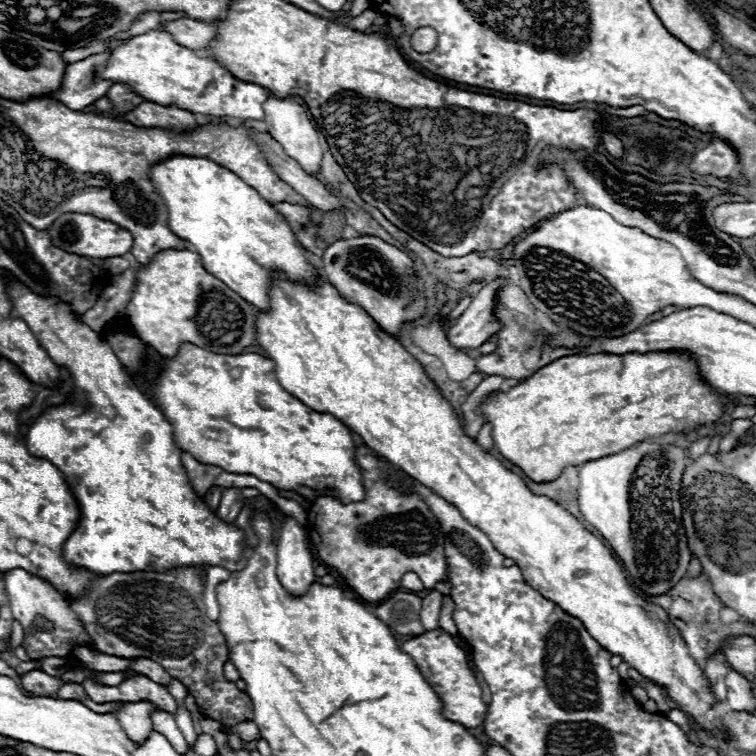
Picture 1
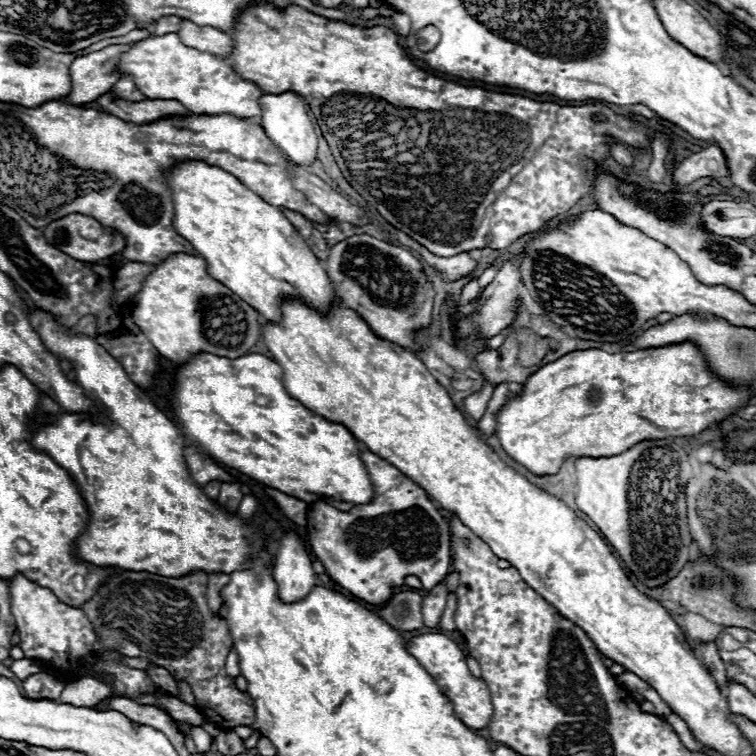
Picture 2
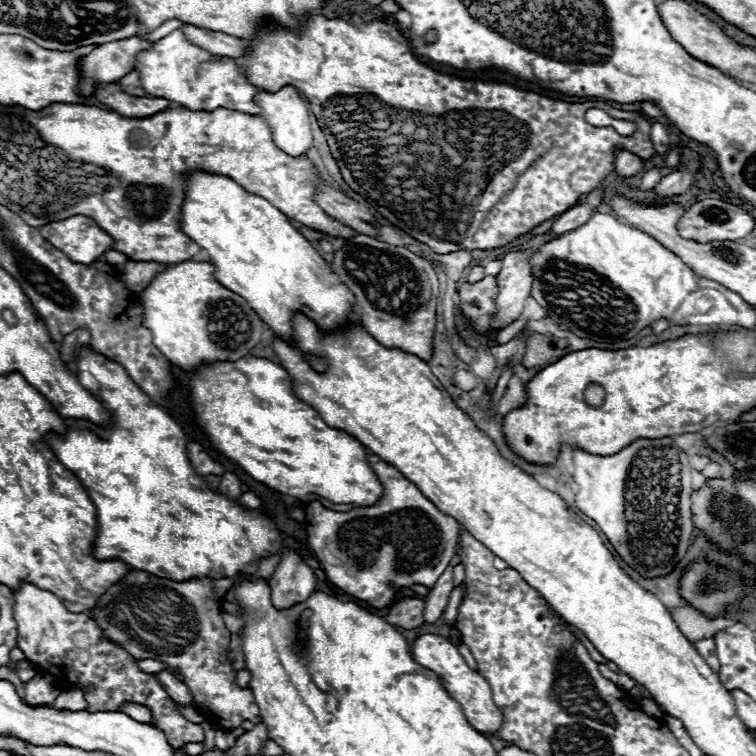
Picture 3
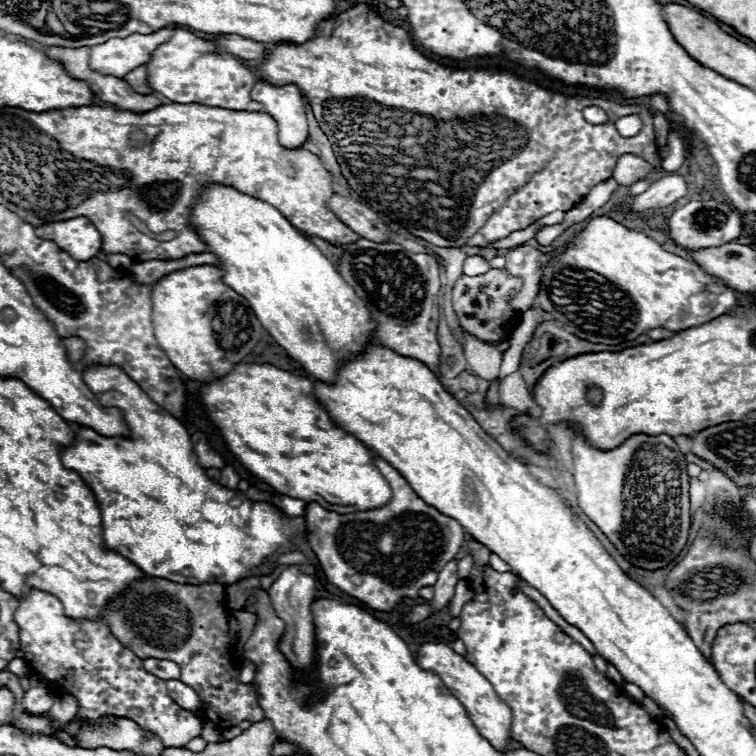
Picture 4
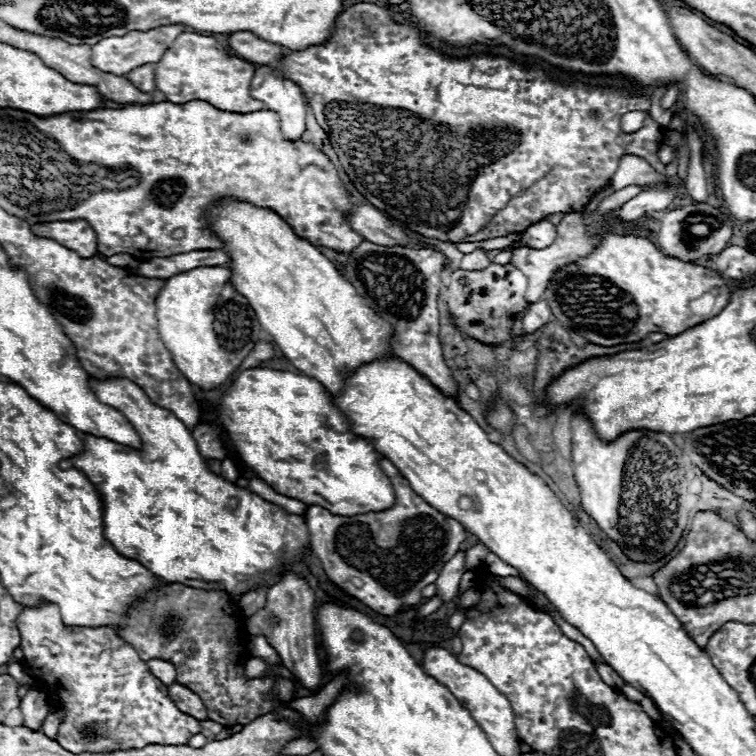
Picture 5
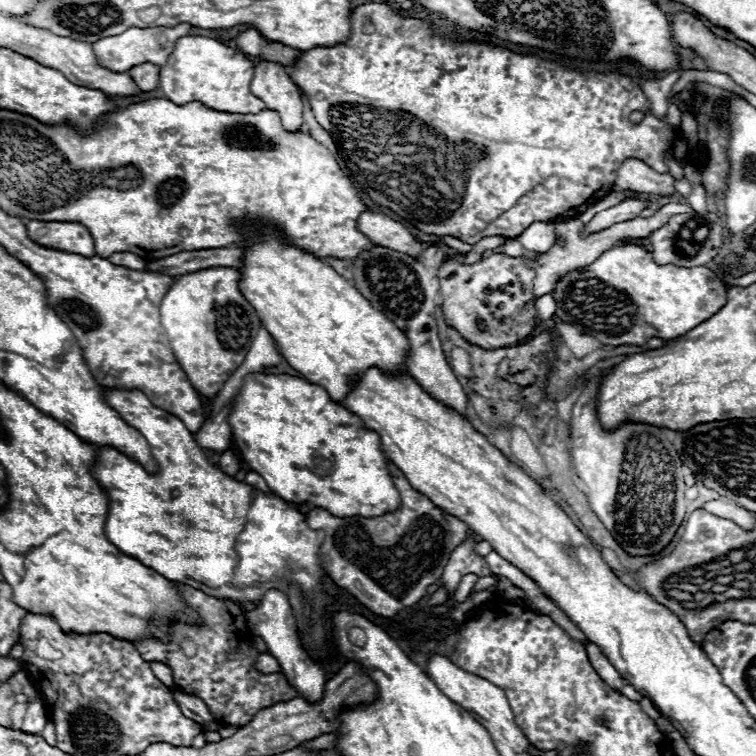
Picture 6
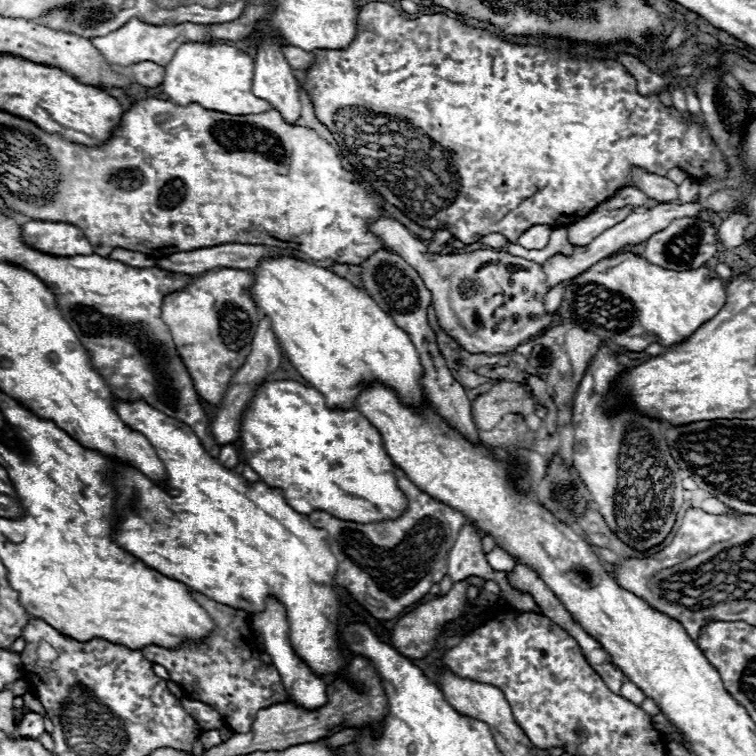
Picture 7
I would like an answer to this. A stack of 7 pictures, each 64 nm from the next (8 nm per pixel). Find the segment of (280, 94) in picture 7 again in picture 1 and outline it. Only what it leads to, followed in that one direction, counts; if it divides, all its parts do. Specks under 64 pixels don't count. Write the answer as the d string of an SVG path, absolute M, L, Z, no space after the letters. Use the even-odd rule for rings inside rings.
M270 96L264 104L264 122L268 128L268 134L284 148L284 152L294 158L302 170L308 170L308 174L316 174L322 162L322 148L318 142L318 134L314 124L310 122L308 110L304 106L300 106L294 98L276 98Z

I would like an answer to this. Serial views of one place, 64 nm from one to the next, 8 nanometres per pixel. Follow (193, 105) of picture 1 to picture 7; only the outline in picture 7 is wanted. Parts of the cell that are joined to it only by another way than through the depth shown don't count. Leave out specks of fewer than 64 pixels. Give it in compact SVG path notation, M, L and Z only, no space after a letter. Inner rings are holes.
M184 44L176 50L174 58L164 66L168 74L164 74L162 90L170 96L172 102L180 106L188 104L200 104L206 110L216 110L232 116L248 116L248 114L262 114L268 112L272 106L270 102L264 102L252 94L252 72L254 72L254 60L250 54L218 44L218 46L206 46L206 44Z

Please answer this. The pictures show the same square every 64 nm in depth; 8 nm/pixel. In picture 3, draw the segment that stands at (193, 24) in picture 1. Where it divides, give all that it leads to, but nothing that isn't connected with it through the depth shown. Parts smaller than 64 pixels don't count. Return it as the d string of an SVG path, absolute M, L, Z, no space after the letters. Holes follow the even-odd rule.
M192 24L184 26L184 34L196 42L198 46L204 46L210 54L216 56L232 56L232 58L240 58L248 52L250 44L242 38L230 36L230 34L222 34L222 32L210 32L210 30L200 30Z

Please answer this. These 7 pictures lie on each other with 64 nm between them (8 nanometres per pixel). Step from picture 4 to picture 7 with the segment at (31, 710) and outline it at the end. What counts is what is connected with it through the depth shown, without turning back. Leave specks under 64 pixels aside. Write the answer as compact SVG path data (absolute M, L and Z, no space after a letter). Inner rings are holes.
M28 712L22 720L22 724L18 726L18 732L22 738L36 740L40 734L44 734L44 718L36 712Z

